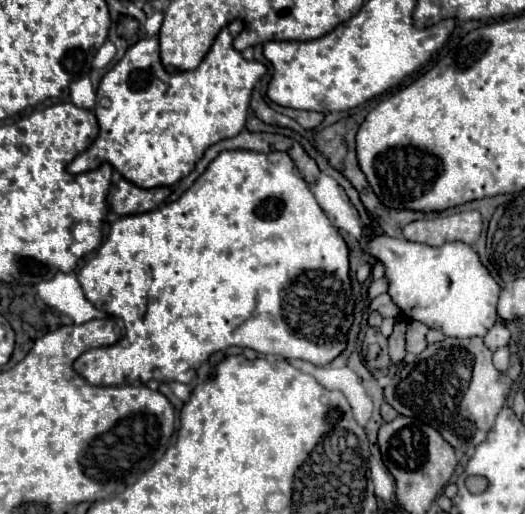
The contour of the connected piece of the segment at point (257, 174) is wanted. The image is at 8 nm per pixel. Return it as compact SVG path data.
M229 150L221 152L207 170L195 180L195 184L181 194L179 200L160 206L157 210L145 212L145 214L133 214L119 218L109 228L107 240L97 250L97 256L87 260L87 264L77 274L83 292L89 302L93 302L97 308L107 310L109 314L121 318L125 322L125 336L109 346L109 348L93 348L83 352L73 368L95 386L121 386L125 382L129 384L145 384L149 380L157 382L183 382L191 384L197 376L197 370L209 360L213 352L225 350L229 346L243 346L251 348L261 354L273 354L281 358L299 358L307 360L315 366L325 366L331 360L335 360L347 346L349 330L353 324L353 312L355 312L355 298L351 288L351 276L349 276L349 248L339 230L331 224L329 216L321 210L317 204L309 184L297 174L295 162L287 152L249 152L249 150Z

